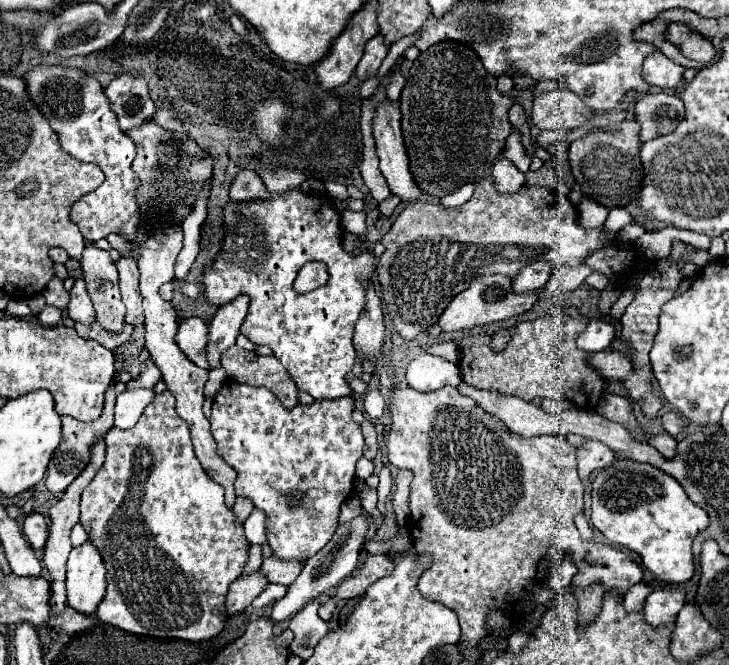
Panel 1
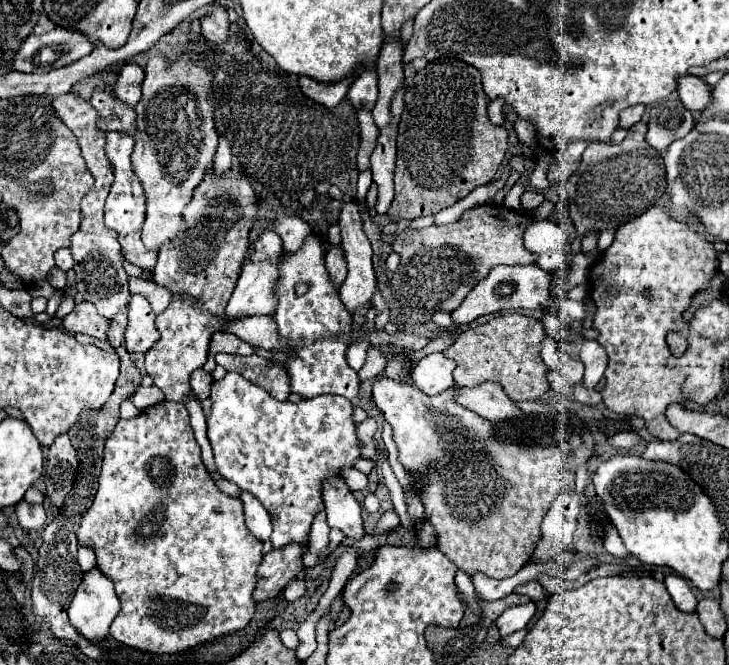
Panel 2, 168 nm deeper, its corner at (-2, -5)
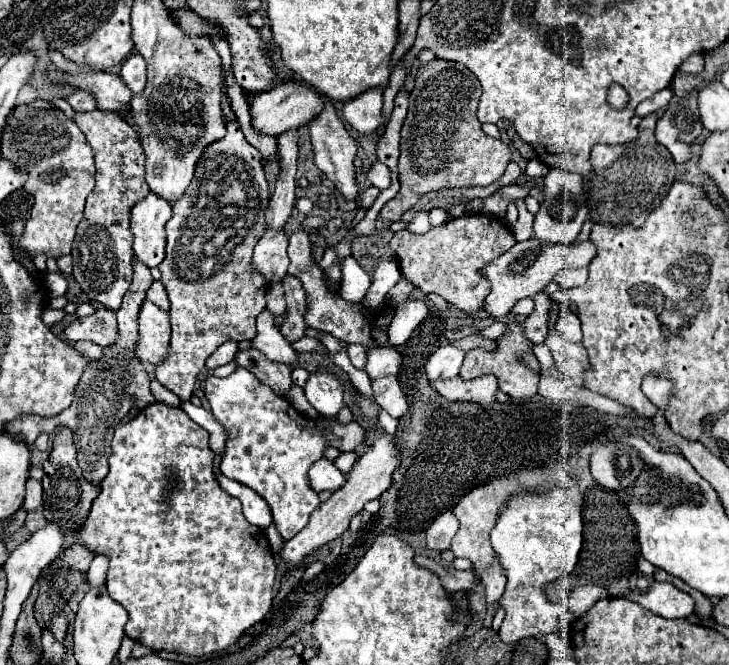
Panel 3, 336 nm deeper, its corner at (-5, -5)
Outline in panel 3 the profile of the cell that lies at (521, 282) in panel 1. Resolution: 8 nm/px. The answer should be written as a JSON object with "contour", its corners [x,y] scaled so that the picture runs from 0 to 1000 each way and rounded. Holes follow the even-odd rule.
{"contour":[[[754,254],[754,260],[746,266],[746,305],[741,308],[741,317],[733,326],[730,356],[749,368],[779,368],[787,365],[804,329],[807,329],[807,314],[798,290],[798,263],[774,254]]]}

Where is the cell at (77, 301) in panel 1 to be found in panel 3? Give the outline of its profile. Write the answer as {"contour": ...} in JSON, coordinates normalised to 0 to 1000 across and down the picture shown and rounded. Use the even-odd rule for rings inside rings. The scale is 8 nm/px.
{"contour":[[[132,465],[126,474],[104,480],[99,489],[91,492],[91,507],[96,513],[121,510],[132,519],[148,522],[159,513],[162,492],[159,492],[159,468],[151,465]]]}

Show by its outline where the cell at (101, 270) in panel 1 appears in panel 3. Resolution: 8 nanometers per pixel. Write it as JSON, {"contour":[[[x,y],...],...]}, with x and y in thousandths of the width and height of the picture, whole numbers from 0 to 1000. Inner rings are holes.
{"contour":[[[102,167],[102,185],[118,203],[129,227],[132,278],[118,299],[115,329],[107,338],[107,350],[99,368],[102,420],[110,435],[123,447],[129,459],[143,459],[154,468],[165,465],[167,447],[181,423],[181,350],[178,350],[178,314],[206,284],[198,272],[200,233],[187,209],[187,197],[154,167]]]}

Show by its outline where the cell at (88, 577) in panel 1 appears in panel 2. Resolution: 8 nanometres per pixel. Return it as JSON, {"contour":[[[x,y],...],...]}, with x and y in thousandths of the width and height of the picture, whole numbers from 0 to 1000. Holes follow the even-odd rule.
{"contour":[[[136,856],[114,865],[95,913],[95,934],[122,964],[141,964],[150,955],[152,934],[166,919],[158,883]]]}

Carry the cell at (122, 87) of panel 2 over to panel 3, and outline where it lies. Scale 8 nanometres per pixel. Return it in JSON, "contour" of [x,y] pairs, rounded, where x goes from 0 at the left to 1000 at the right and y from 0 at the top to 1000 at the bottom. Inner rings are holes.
{"contour":[[[181,80],[181,83],[167,95],[165,116],[170,119],[173,131],[176,131],[181,140],[192,140],[192,134],[200,131],[200,92],[198,92],[198,86],[189,83],[189,80]]]}

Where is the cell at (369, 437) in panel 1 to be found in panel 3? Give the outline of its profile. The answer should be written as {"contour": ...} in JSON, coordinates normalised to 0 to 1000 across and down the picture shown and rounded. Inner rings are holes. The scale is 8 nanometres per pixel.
{"contour":[[[458,633],[458,639],[453,639],[453,645],[455,645],[453,669],[466,678],[488,678],[502,660],[502,645],[497,645],[497,639],[491,639],[491,633],[483,633],[475,639]]]}

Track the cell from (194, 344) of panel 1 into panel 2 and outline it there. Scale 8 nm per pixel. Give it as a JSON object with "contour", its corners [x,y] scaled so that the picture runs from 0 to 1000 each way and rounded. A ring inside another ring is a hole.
{"contour":[[[295,501],[292,513],[289,513],[289,525],[287,525],[287,540],[278,549],[278,555],[284,561],[289,561],[295,555],[295,549],[298,549],[295,546],[295,534],[303,531],[303,528],[306,531],[322,531],[322,534],[347,534],[350,531],[347,519],[336,516],[325,504],[320,504],[320,501]]]}

